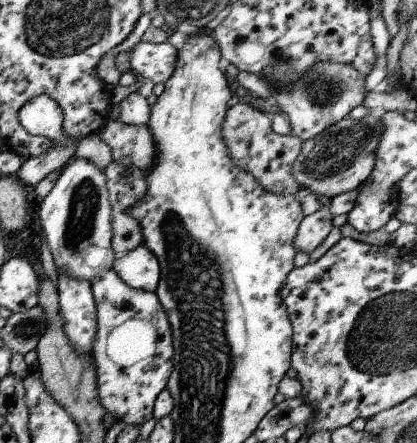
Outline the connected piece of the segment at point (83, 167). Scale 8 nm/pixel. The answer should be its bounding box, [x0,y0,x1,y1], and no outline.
[38,158,115,281]

